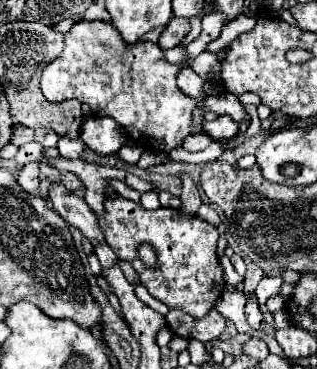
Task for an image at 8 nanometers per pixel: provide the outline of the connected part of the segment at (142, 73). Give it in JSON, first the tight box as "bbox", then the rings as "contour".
{"bbox":[41,19,247,153],"contour":[[[81,19],[65,35],[65,49],[61,55],[57,55],[43,71],[41,91],[49,101],[77,99],[87,103],[95,115],[111,117],[125,127],[141,147],[165,153],[181,147],[183,139],[190,134],[191,111],[195,107],[211,109],[217,115],[231,115],[239,123],[243,121],[247,113],[231,93],[207,99],[205,103],[183,95],[175,85],[179,69],[179,65],[165,61],[157,43],[135,43],[127,47],[111,23]]]}

